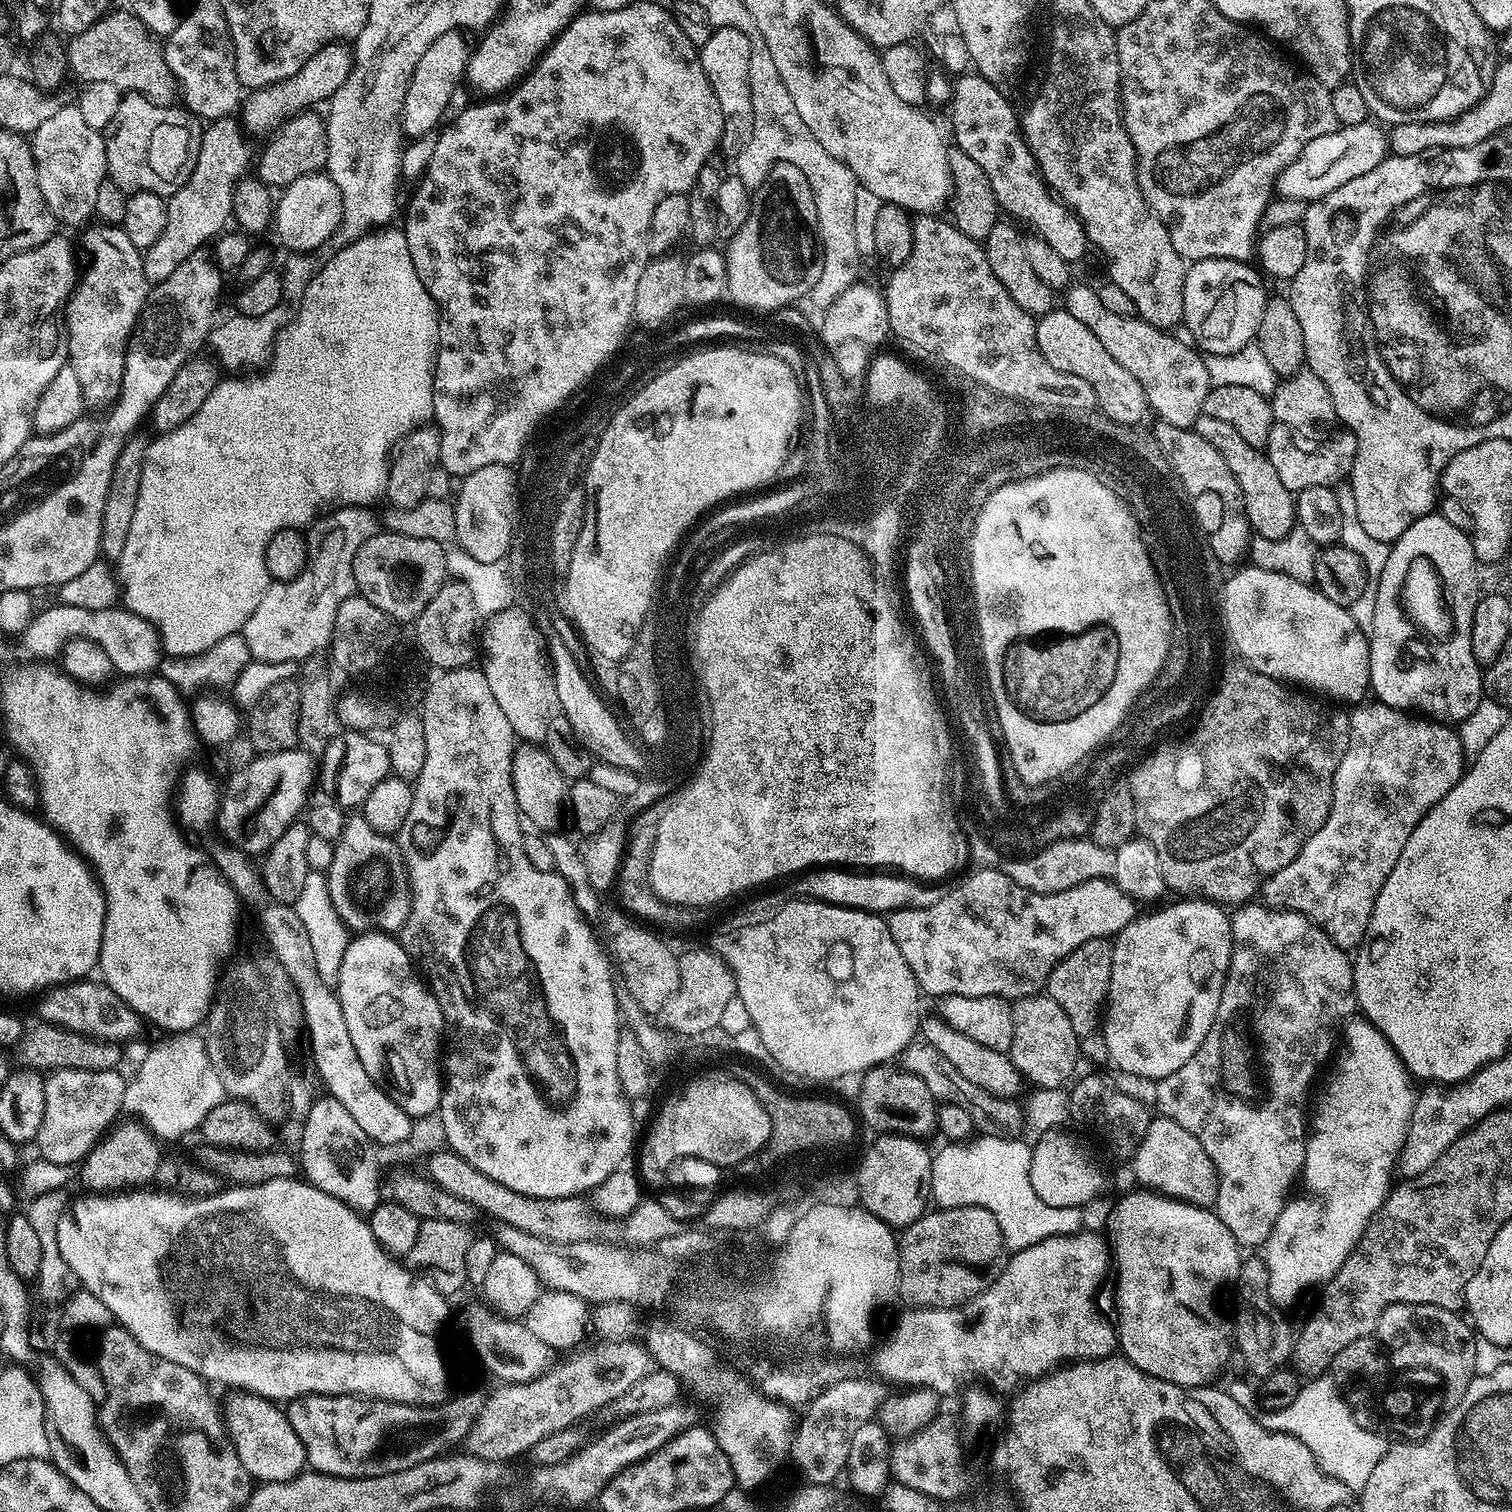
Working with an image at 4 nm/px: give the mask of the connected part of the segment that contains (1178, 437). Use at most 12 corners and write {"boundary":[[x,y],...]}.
{"boundary":[[1192,428],[1154,431],[1192,492],[1222,493],[1213,543],[1224,560],[1249,547],[1240,484],[1222,454]]}

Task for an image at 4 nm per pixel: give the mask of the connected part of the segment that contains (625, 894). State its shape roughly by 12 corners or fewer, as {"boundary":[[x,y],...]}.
{"boundary":[[647,805],[626,828],[615,895],[632,916],[688,924],[693,913],[667,904],[648,884],[665,805]]}

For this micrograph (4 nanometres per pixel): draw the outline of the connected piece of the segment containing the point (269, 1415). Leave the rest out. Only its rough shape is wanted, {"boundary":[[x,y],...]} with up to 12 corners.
{"boundary":[[232,1394],[226,1427],[253,1481],[295,1479],[304,1443],[271,1400]]}

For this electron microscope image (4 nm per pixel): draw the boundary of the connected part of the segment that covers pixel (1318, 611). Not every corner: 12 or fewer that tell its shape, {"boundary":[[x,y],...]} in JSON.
{"boundary":[[1223,581],[1223,633],[1275,680],[1361,703],[1369,637],[1311,583]]}

